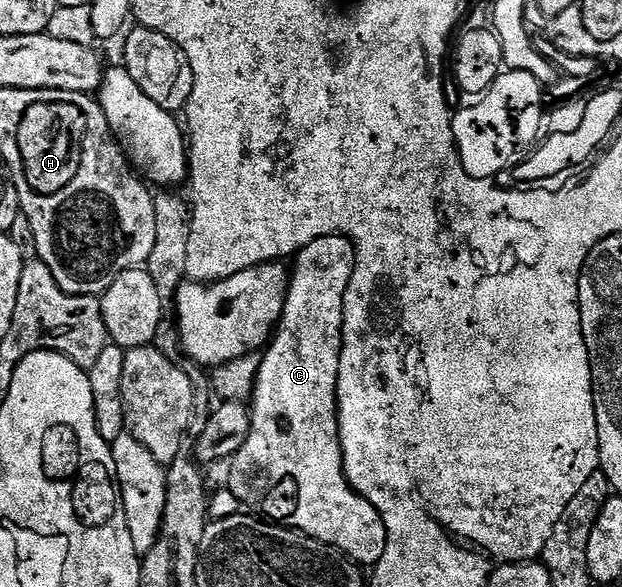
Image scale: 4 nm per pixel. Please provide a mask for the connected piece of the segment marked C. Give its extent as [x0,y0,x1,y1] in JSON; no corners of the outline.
[228,235,386,567]

